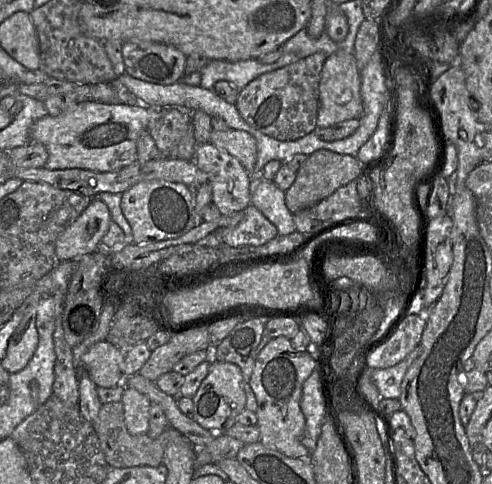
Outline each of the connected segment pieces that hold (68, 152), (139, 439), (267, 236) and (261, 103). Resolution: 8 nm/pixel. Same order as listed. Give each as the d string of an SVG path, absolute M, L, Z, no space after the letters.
M81 102L63 115L48 114L37 120L30 129L30 139L47 149L48 159L44 165L46 169L116 171L137 160L137 139L148 129L149 123L159 117L162 109L164 107Z
M122 401L106 403L101 406L93 426L99 438L100 447L105 455L108 465L112 468L128 468L134 466L157 467L163 463L164 451L167 443L182 436L172 427L168 427L159 437L152 439L147 434L132 435L126 428L124 406Z
M252 203L244 210L244 218L220 242L230 247L260 246L278 235L277 228Z
M323 52L313 53L296 62L266 72L239 91L236 107L252 128L279 141L295 141L317 127L319 81L326 59Z

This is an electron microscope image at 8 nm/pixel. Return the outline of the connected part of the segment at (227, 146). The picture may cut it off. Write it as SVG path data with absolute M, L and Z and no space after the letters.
M230 129L229 131L212 130L210 136L210 143L215 145L219 149L224 149L229 154L238 159L238 161L243 165L244 169L251 176L258 176L257 174L254 174L254 168L257 160L257 143L255 138L248 132L233 129Z

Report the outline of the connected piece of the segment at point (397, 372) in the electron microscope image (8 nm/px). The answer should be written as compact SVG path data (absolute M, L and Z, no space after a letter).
M419 345L395 366L371 370L371 378L383 399L399 399L403 378L420 353Z

